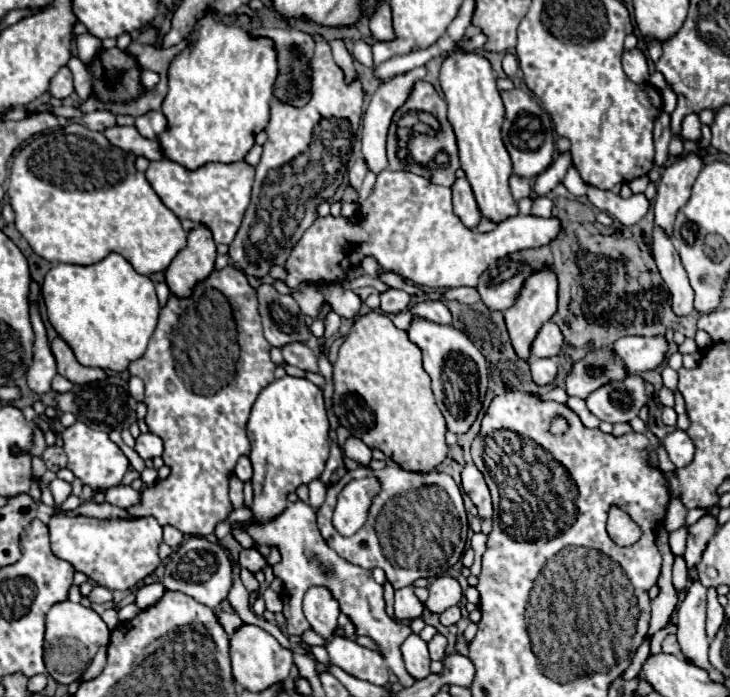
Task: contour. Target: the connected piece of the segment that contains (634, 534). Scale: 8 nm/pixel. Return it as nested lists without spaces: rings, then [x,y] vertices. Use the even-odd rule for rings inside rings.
[[[628,515],[608,519],[608,535],[616,545],[632,545],[640,539],[640,527]]]

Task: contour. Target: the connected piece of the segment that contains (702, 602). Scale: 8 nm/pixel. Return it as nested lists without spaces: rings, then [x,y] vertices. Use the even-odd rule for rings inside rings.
[[[694,581],[686,591],[684,601],[678,605],[678,643],[684,659],[692,661],[702,669],[710,669],[708,661],[708,637],[704,631],[706,621],[706,587]]]

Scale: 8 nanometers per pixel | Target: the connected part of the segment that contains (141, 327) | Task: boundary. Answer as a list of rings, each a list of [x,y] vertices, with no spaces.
[[[110,253],[100,263],[82,267],[82,265],[66,265],[58,263],[54,265],[42,283],[42,297],[48,313],[50,325],[56,329],[56,333],[70,345],[76,359],[84,367],[100,367],[100,369],[112,369],[116,373],[128,369],[130,361],[136,361],[146,351],[148,339],[154,333],[154,325],[158,323],[158,299],[154,291],[154,283],[138,275],[134,267],[118,253]]]

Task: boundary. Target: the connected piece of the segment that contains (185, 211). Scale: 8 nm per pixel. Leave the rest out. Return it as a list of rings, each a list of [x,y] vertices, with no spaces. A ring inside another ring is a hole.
[[[152,161],[146,169],[146,177],[152,189],[158,193],[162,203],[172,209],[180,219],[190,219],[208,227],[214,233],[216,243],[230,245],[240,223],[244,211],[250,205],[250,193],[254,183],[254,167],[246,161],[238,163],[208,163],[198,171],[190,171],[174,161]]]

